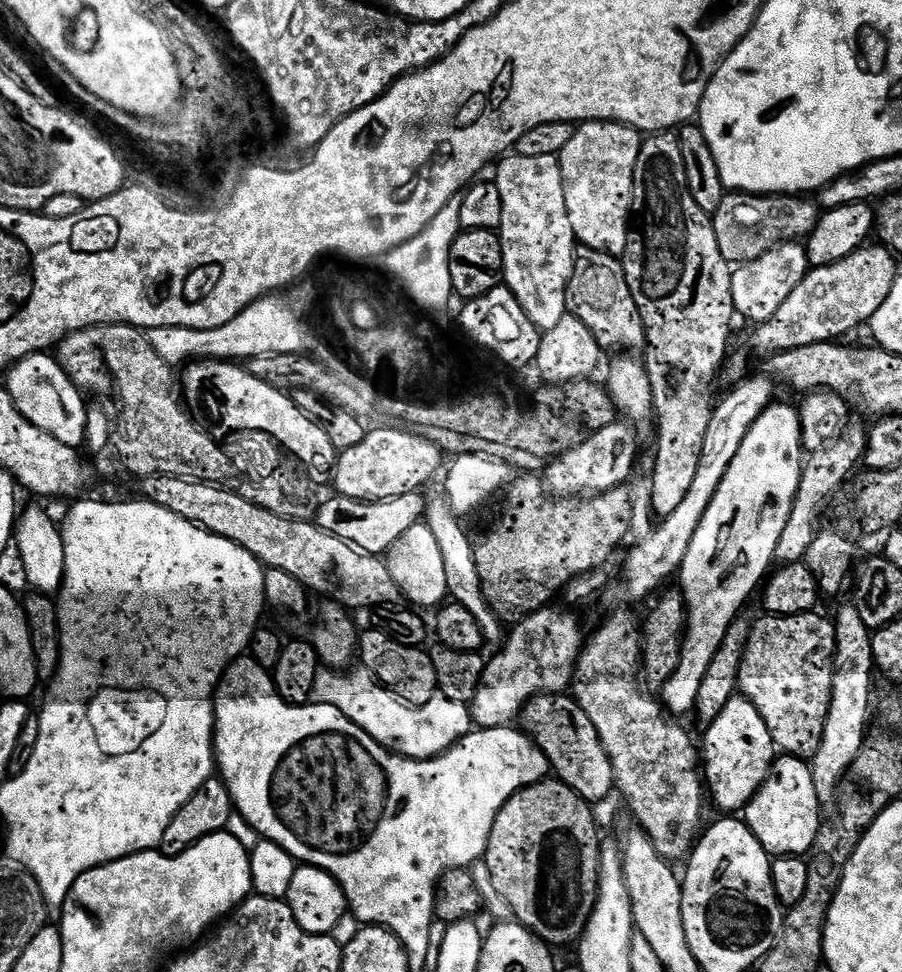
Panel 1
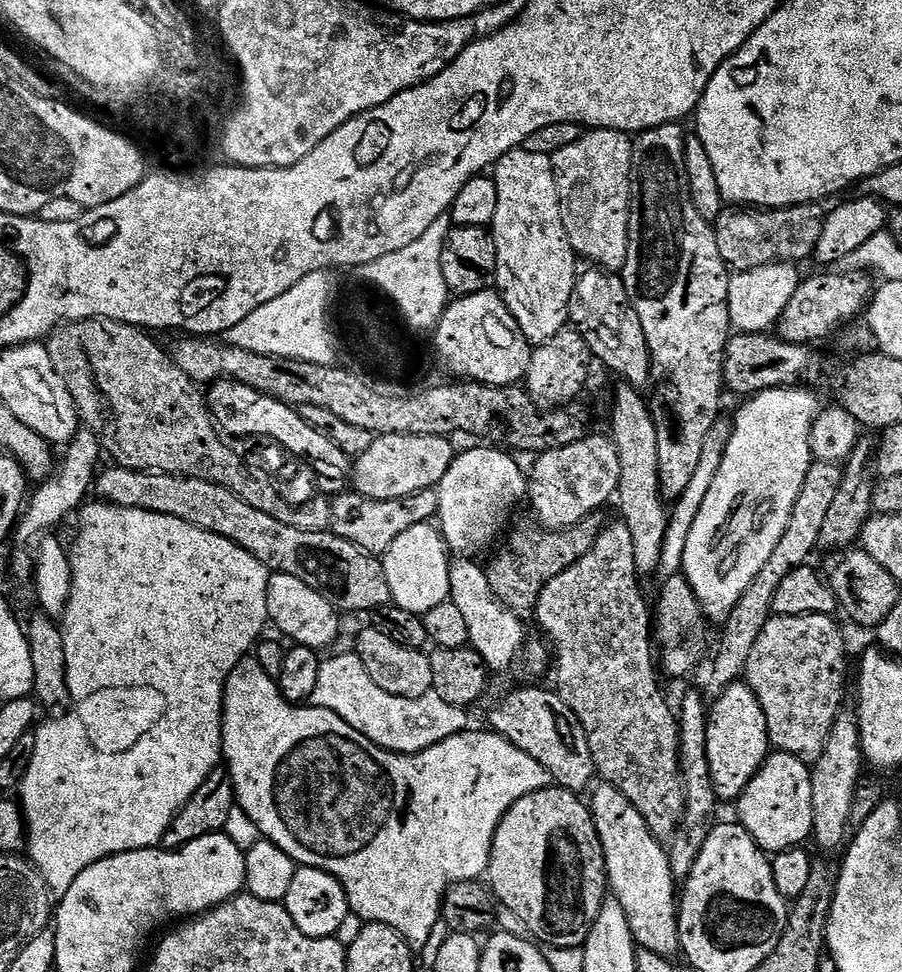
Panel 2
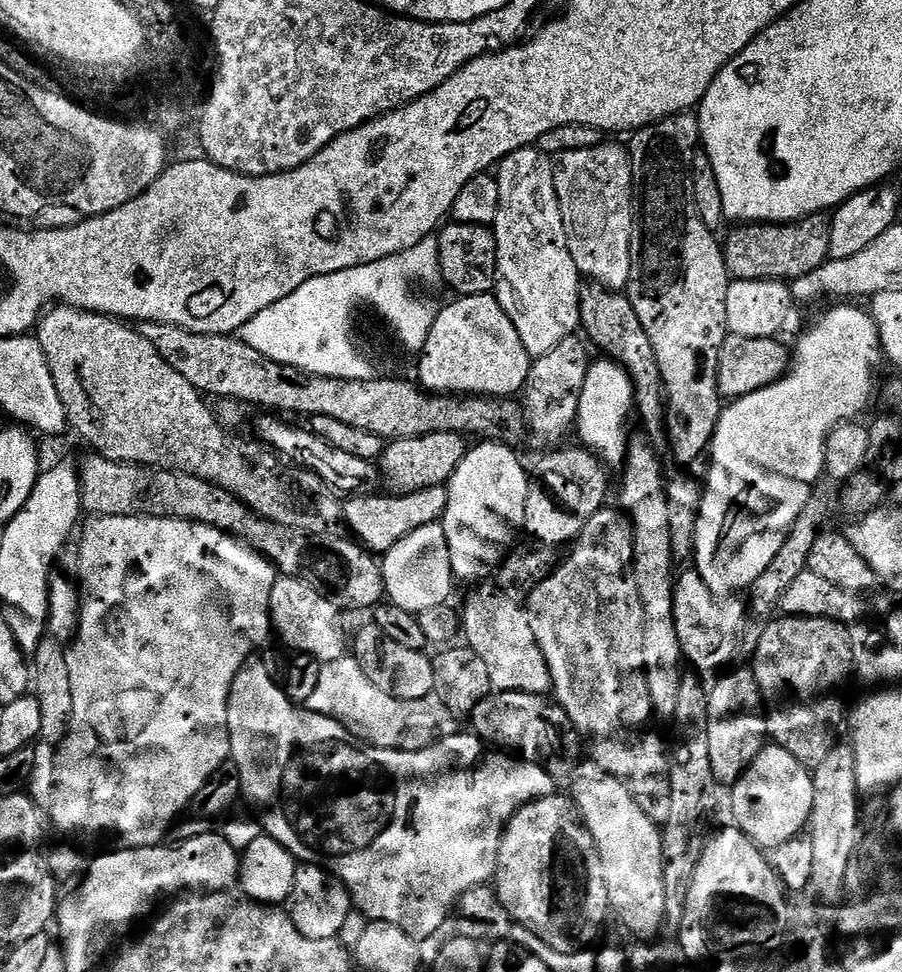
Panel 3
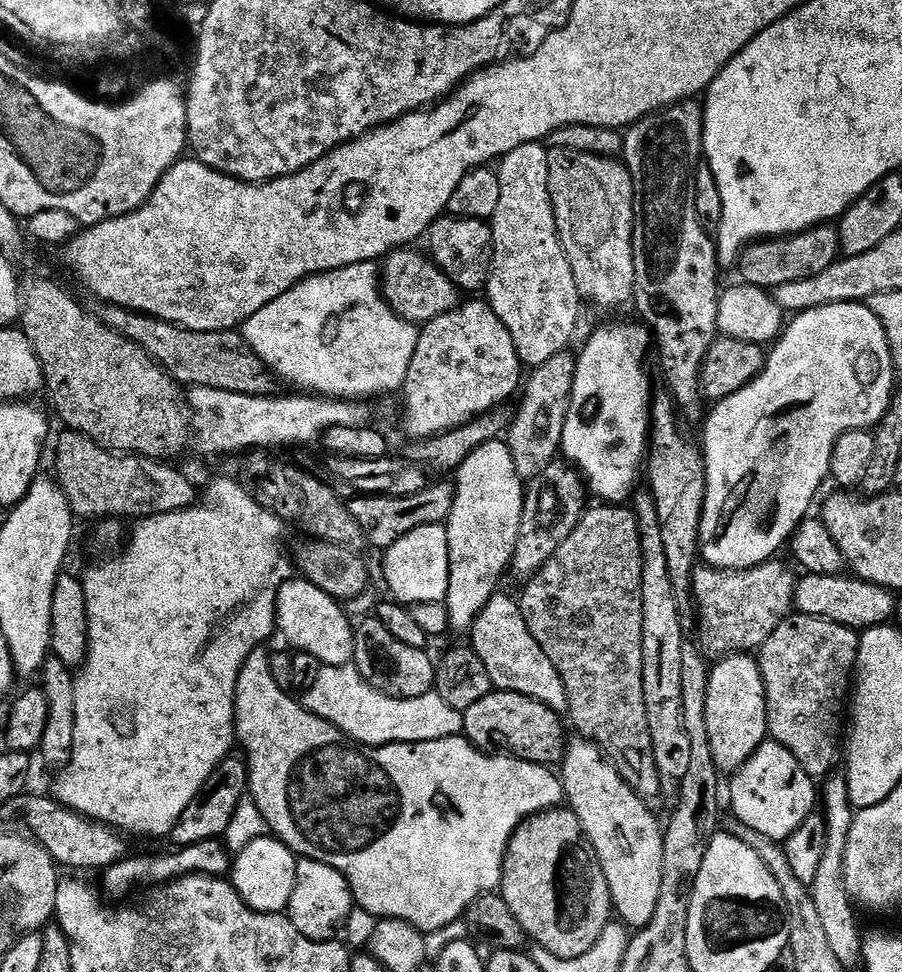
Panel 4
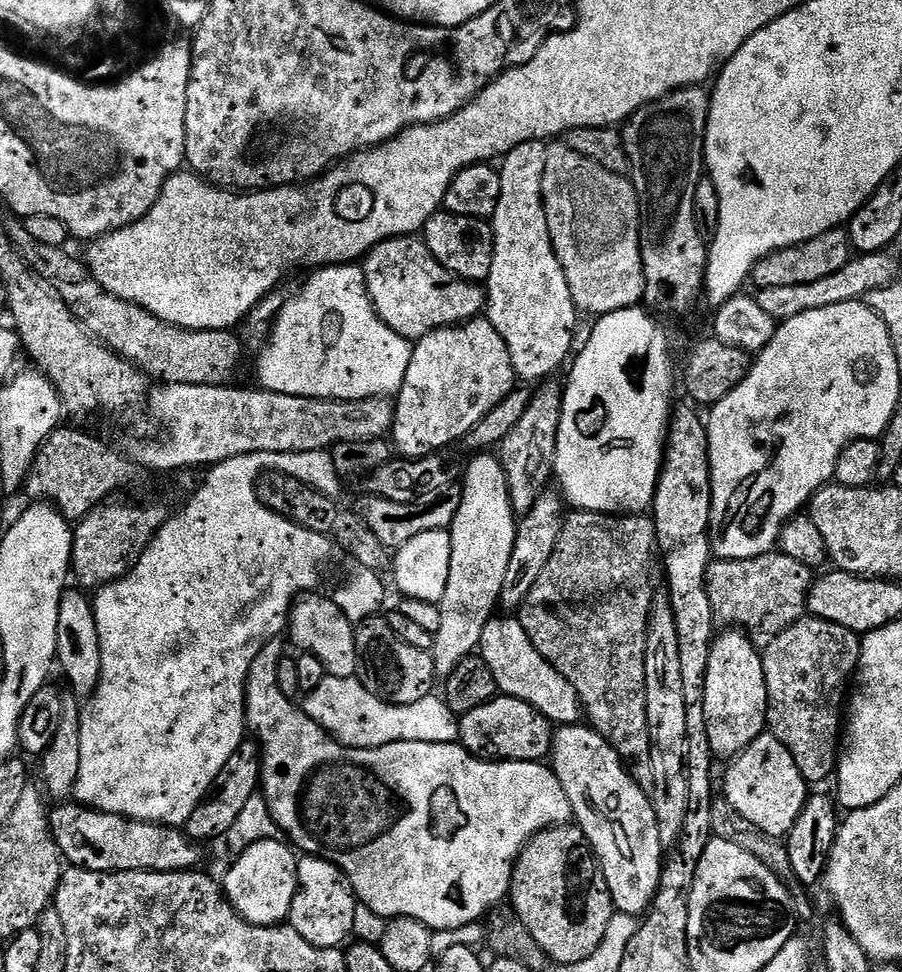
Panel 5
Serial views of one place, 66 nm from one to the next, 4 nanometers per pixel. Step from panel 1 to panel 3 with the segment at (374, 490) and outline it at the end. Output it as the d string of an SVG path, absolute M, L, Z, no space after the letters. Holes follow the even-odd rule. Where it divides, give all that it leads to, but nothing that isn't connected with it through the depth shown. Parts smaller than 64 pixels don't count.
M431 432L425 436L391 441L378 461L383 483L389 484L392 487L389 489L396 494L447 485L469 447L469 441L458 432Z

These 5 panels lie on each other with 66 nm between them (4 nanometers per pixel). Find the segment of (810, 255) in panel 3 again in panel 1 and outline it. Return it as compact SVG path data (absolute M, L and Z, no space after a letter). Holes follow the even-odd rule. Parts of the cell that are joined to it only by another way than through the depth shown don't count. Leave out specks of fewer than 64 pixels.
M729 191L722 198L722 206L718 206L718 210L711 213L711 218L714 238L718 238L718 250L722 250L722 258L727 264L739 266L762 258L762 254L774 250L780 244L807 241L821 215L817 201L800 194L757 196L751 192Z

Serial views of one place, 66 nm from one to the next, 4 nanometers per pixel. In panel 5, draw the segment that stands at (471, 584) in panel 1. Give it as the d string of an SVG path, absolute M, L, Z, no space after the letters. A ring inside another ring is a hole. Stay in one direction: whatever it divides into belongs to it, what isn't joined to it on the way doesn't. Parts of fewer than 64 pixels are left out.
M496 614L486 622L486 628L482 630L478 654L490 666L490 674L494 674L494 682L497 689L503 695L513 696L522 702L530 702L534 710L541 712L544 717L551 720L553 725L578 724L582 720L582 705L580 695L554 670L542 654L530 642L530 634L520 625L519 619L508 614Z

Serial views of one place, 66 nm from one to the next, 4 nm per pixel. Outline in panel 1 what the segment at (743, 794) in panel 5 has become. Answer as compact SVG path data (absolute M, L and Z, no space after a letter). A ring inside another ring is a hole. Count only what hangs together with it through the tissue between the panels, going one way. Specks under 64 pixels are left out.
M781 755L773 760L772 769L768 771L768 776L764 784L756 792L755 798L742 809L742 819L748 828L756 835L758 842L773 857L777 856L799 856L812 851L814 838L818 834L822 823L822 805L818 802L818 794L814 790L814 778L811 767L799 756Z

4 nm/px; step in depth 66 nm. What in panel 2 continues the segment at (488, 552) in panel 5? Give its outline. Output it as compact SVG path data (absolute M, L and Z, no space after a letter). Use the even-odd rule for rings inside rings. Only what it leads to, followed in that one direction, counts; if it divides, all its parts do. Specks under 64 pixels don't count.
M476 446L480 448L472 448L469 452L461 451L456 457L456 461L450 466L450 470L446 470L446 478L442 478L442 482L438 485L438 491L440 493L440 510L438 513L438 529L447 544L449 553L455 554L460 558L476 558L479 557L479 552L484 552L496 539L500 536L500 531L508 524L508 519L512 516L512 511L516 508L516 503L521 499L525 499L528 491L529 481L526 479L526 472L516 465L517 457L509 454L507 451L501 450L495 446Z

